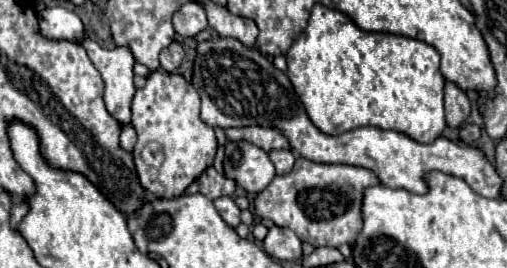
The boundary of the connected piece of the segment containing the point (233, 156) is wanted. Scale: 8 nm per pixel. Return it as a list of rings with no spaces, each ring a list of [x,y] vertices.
[[[227,142],[223,160],[225,178],[233,180],[245,192],[261,192],[275,178],[275,166],[267,152],[249,142]]]

